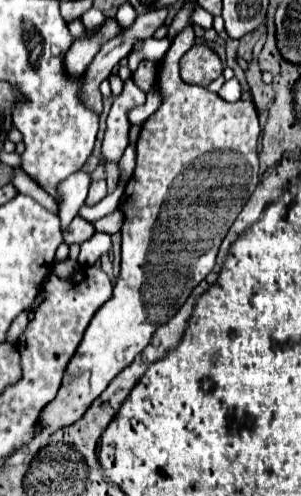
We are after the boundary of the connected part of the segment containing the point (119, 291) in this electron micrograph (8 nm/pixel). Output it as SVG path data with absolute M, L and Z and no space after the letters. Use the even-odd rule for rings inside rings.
M187 25L171 43L165 57L157 63L155 87L163 95L159 109L141 125L137 141L137 167L119 203L123 213L121 273L113 287L113 297L91 319L77 355L67 365L63 387L57 397L43 409L41 431L57 431L57 427L75 423L87 407L97 399L109 381L123 371L149 343L157 327L167 323L185 303L193 287L197 287L215 265L215 257L229 227L257 187L259 171L259 119L253 101L229 103L217 93L201 85L185 83L179 75L179 59L195 43L195 31Z

